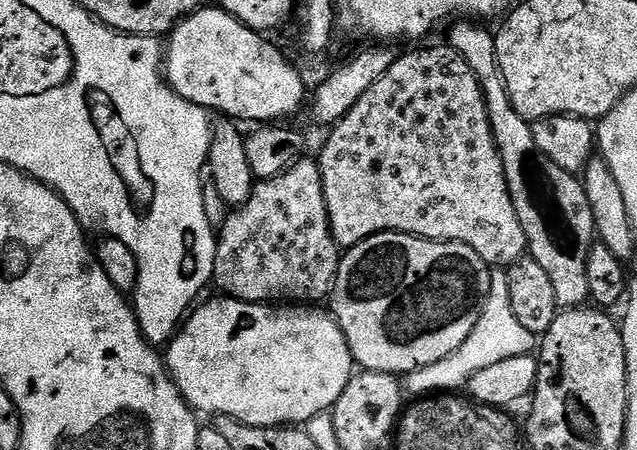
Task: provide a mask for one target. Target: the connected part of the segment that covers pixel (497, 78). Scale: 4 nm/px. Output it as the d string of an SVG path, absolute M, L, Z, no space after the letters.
M464 18L453 23L448 32L447 47L453 48L462 58L466 58L466 66L474 70L474 78L478 78L478 86L482 86L486 98L486 114L490 118L490 130L494 134L494 142L498 146L498 154L502 158L502 166L506 174L506 186L510 190L510 198L514 202L514 210L518 210L518 222L522 222L522 234L526 234L528 243L527 255L542 270L546 270L550 282L554 285L554 298L561 309L573 306L584 306L589 303L588 291L590 286L586 283L586 258L588 249L597 239L594 226L594 210L590 210L590 202L586 198L584 181L577 173L563 173L564 184L556 184L552 192L556 195L556 204L564 215L566 223L572 227L576 235L577 252L563 252L556 245L548 224L544 221L542 213L536 209L532 196L528 193L528 184L524 181L524 159L536 152L536 143L529 120L522 118L518 110L514 110L514 102L510 102L510 94L506 90L506 82L502 78L502 70L498 66L498 50L493 29L483 28L483 23L473 22Z

